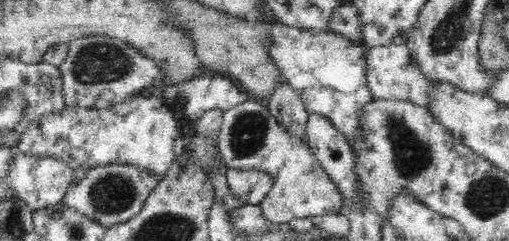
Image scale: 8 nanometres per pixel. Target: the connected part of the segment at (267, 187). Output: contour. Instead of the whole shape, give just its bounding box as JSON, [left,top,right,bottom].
[224,169,276,205]

